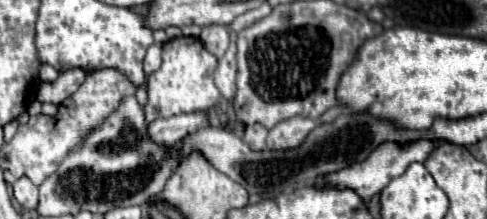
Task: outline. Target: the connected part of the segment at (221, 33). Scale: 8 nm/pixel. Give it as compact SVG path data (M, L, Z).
M208 25L202 29L202 35L200 35L200 41L206 45L206 49L210 53L214 53L216 57L222 57L228 49L228 31L224 25Z

